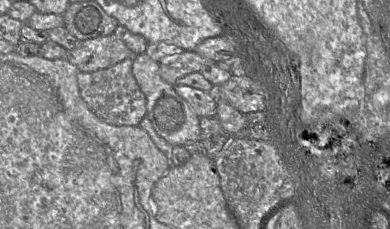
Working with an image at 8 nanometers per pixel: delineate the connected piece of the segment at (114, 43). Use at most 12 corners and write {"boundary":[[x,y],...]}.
{"boundary":[[111,34],[81,41],[67,59],[94,72],[134,56]]}

